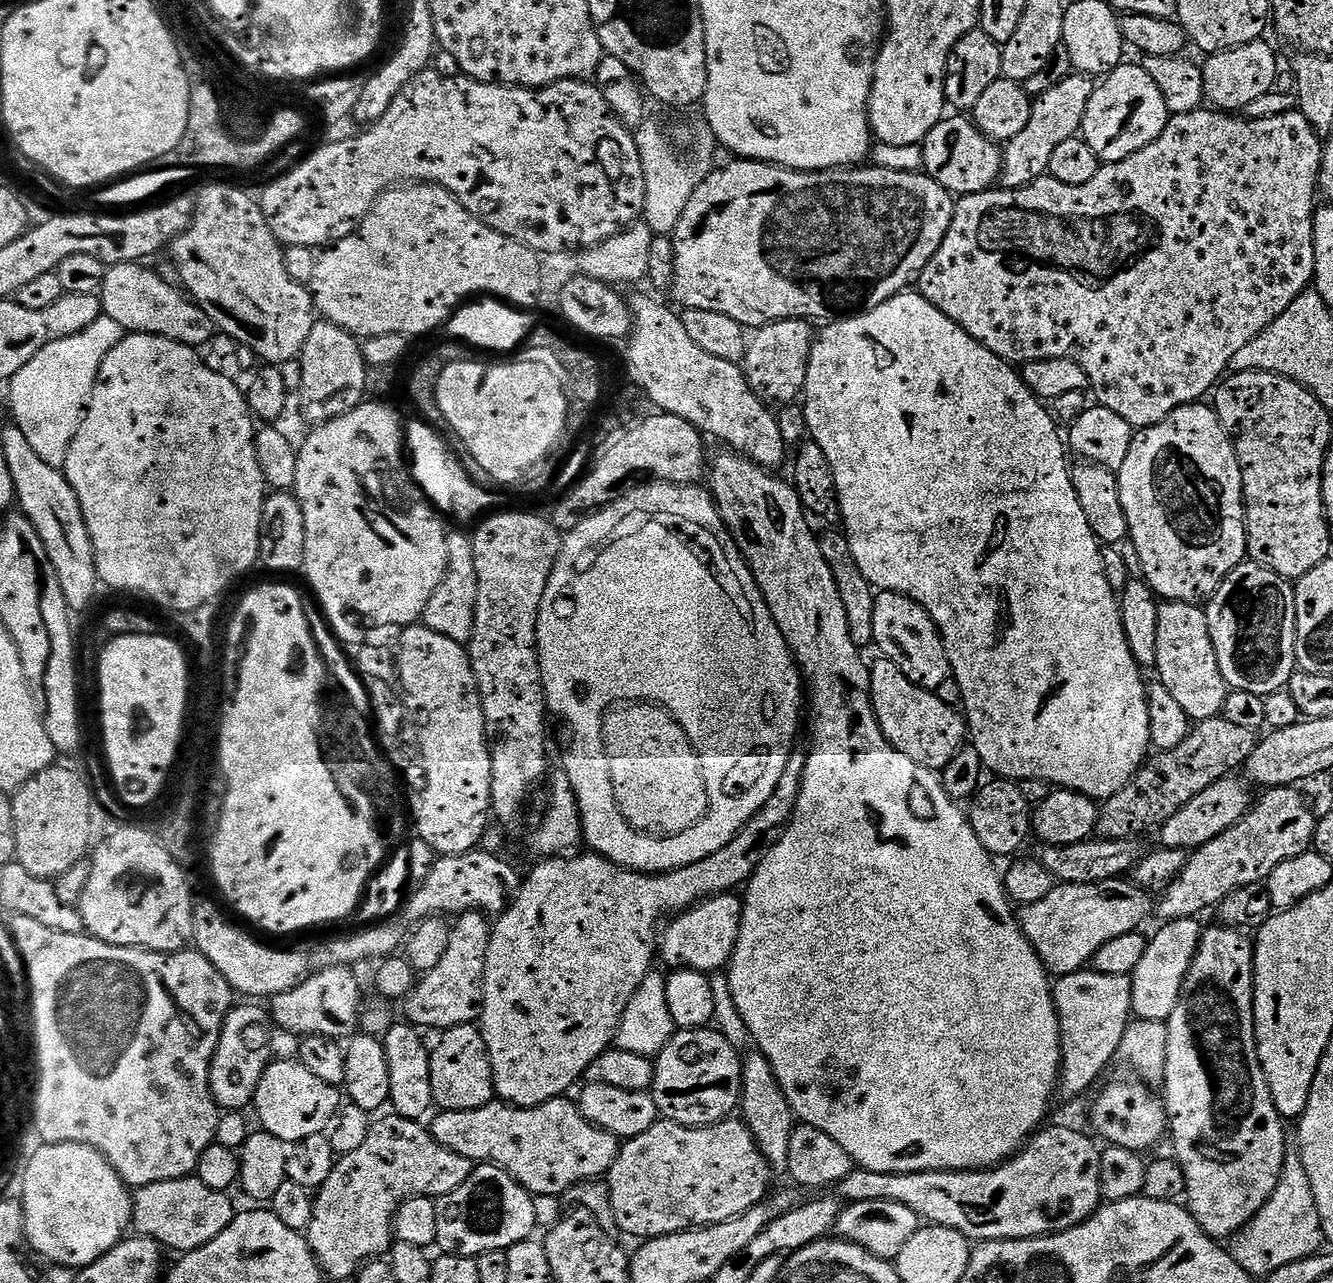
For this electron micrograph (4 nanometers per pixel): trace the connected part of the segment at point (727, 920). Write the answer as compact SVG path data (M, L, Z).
M725 894L711 896L692 905L687 912L681 912L671 921L668 929L663 929L658 940L658 952L669 965L669 969L693 968L696 972L713 974L727 969L740 933L740 909L742 900L739 895Z

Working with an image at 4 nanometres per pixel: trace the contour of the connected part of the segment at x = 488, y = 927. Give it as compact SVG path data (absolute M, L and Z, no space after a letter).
M462 912L455 917L449 934L449 946L440 961L433 963L424 977L408 993L402 1007L407 1023L417 1029L447 1030L463 1024L475 1025L484 1003L486 954L492 937L492 924L483 912Z

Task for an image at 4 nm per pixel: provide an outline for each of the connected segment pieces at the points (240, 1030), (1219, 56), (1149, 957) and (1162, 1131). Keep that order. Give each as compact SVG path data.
M240 1002L233 1007L227 1018L224 1019L224 1025L220 1031L220 1041L216 1047L216 1053L210 1066L210 1090L212 1097L216 1099L217 1104L224 1110L244 1110L251 1105L255 1098L255 1092L258 1090L259 1080L263 1072L267 1070L272 1055L272 1028L274 1021L271 1011L267 1007L259 1008L256 1002Z
M1261 38L1224 52L1214 52L1203 61L1204 99L1213 109L1229 114L1256 104L1276 84L1276 52Z
M1171 920L1149 939L1146 953L1132 972L1132 1012L1137 1019L1166 1022L1183 995L1185 976L1189 972L1200 944L1202 926L1198 920Z
M1143 1079L1112 1080L1096 1096L1092 1104L1092 1124L1096 1127L1095 1135L1101 1141L1114 1147L1122 1147L1139 1154L1146 1153L1160 1139L1165 1139L1168 1132L1168 1112L1163 1099L1151 1092Z

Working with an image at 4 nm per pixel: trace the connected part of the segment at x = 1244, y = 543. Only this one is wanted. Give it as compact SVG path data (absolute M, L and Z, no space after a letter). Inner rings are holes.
M1207 403L1183 404L1178 410L1174 410L1162 422L1158 422L1149 428L1141 428L1132 437L1132 445L1126 460L1118 471L1120 481L1120 497L1122 498L1122 510L1126 514L1130 544L1136 547L1136 556L1140 559L1142 578L1156 591L1161 601L1180 600L1184 604L1196 604L1207 601L1218 590L1220 583L1225 580L1239 564L1245 563L1248 556L1248 526L1244 514L1244 487L1242 486L1242 470L1236 457L1236 445L1227 428L1218 418L1215 407Z

